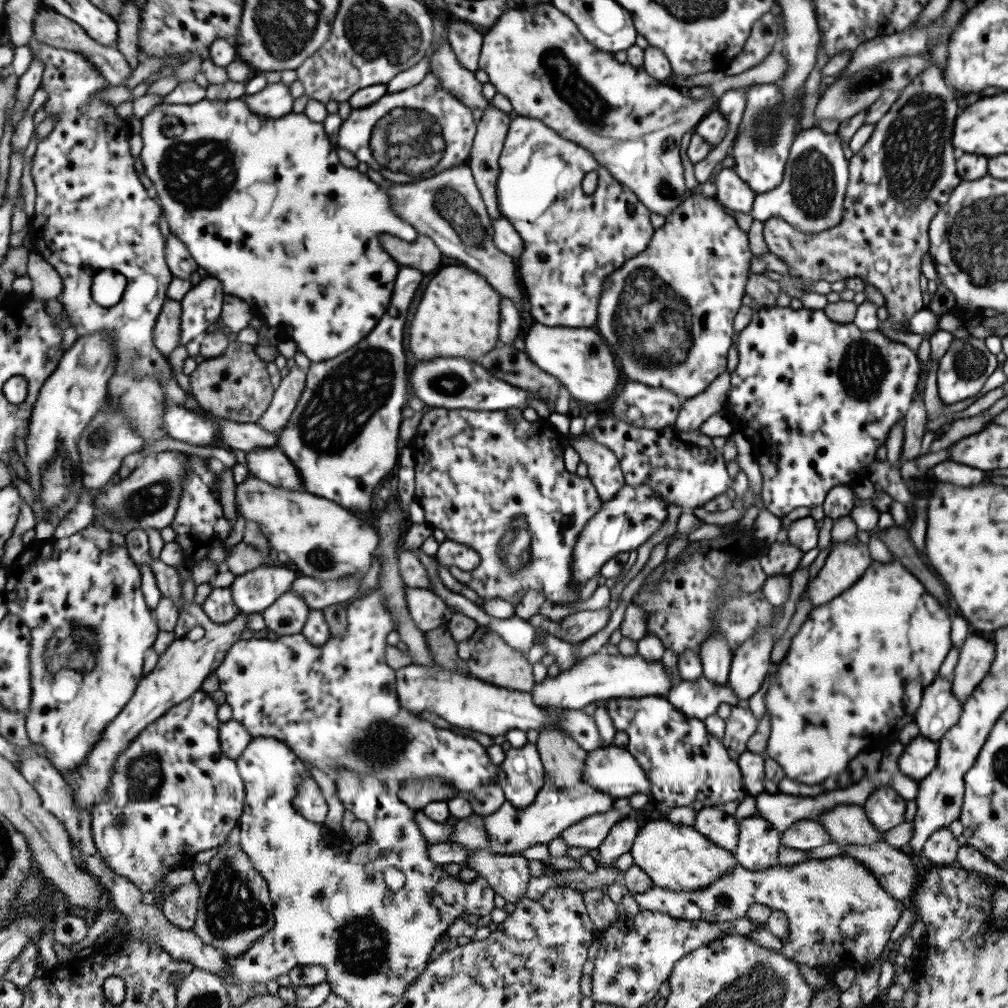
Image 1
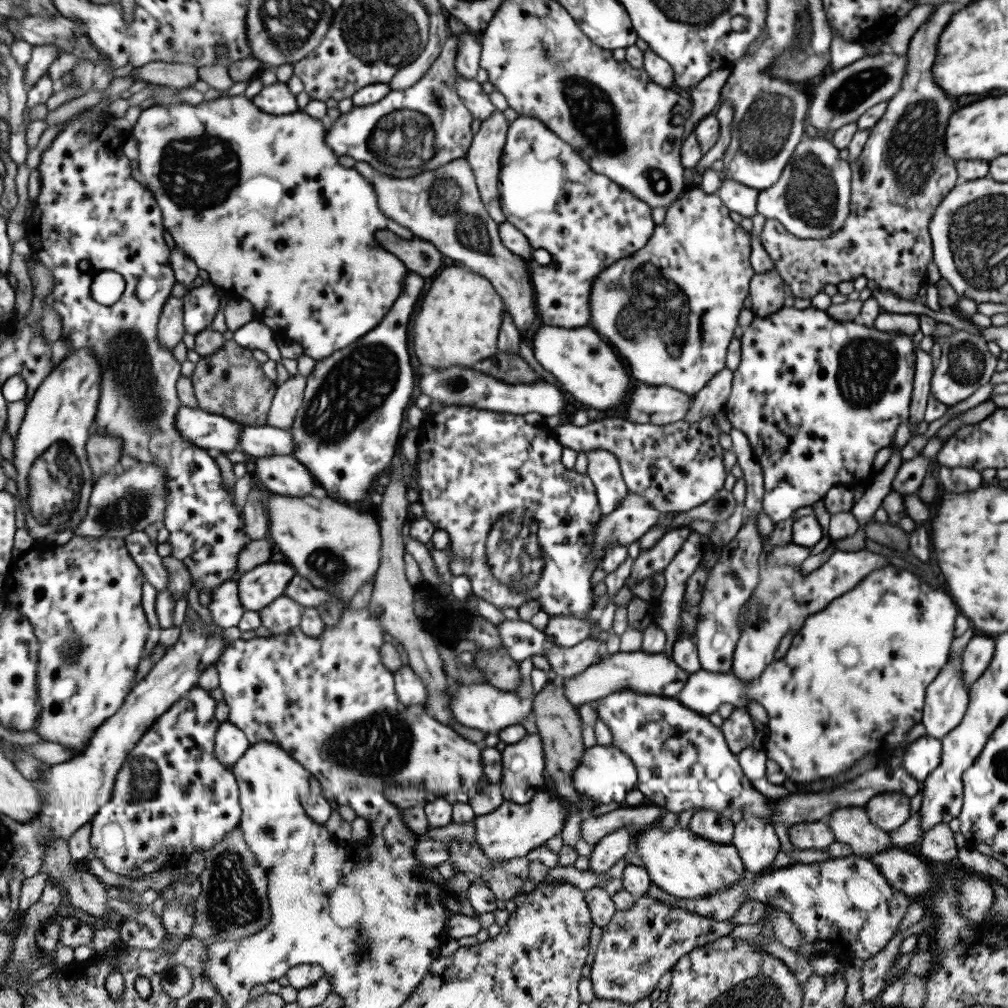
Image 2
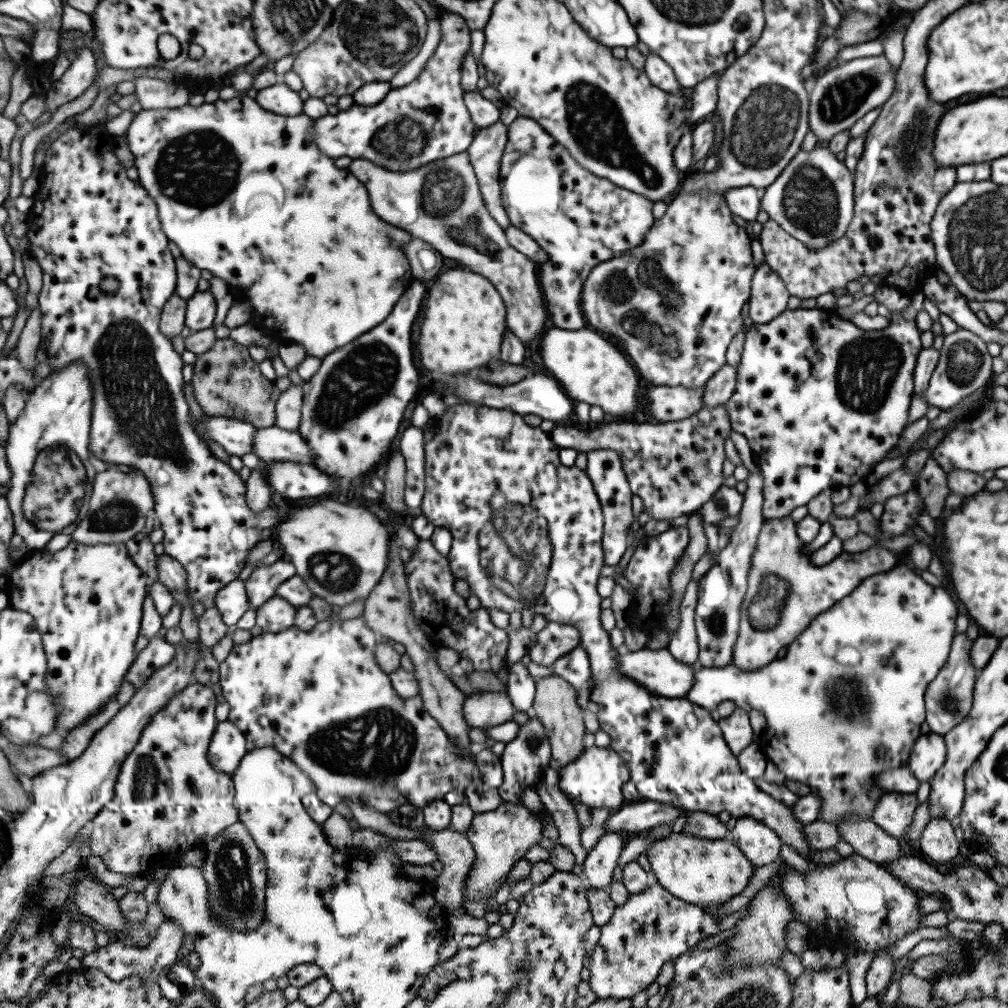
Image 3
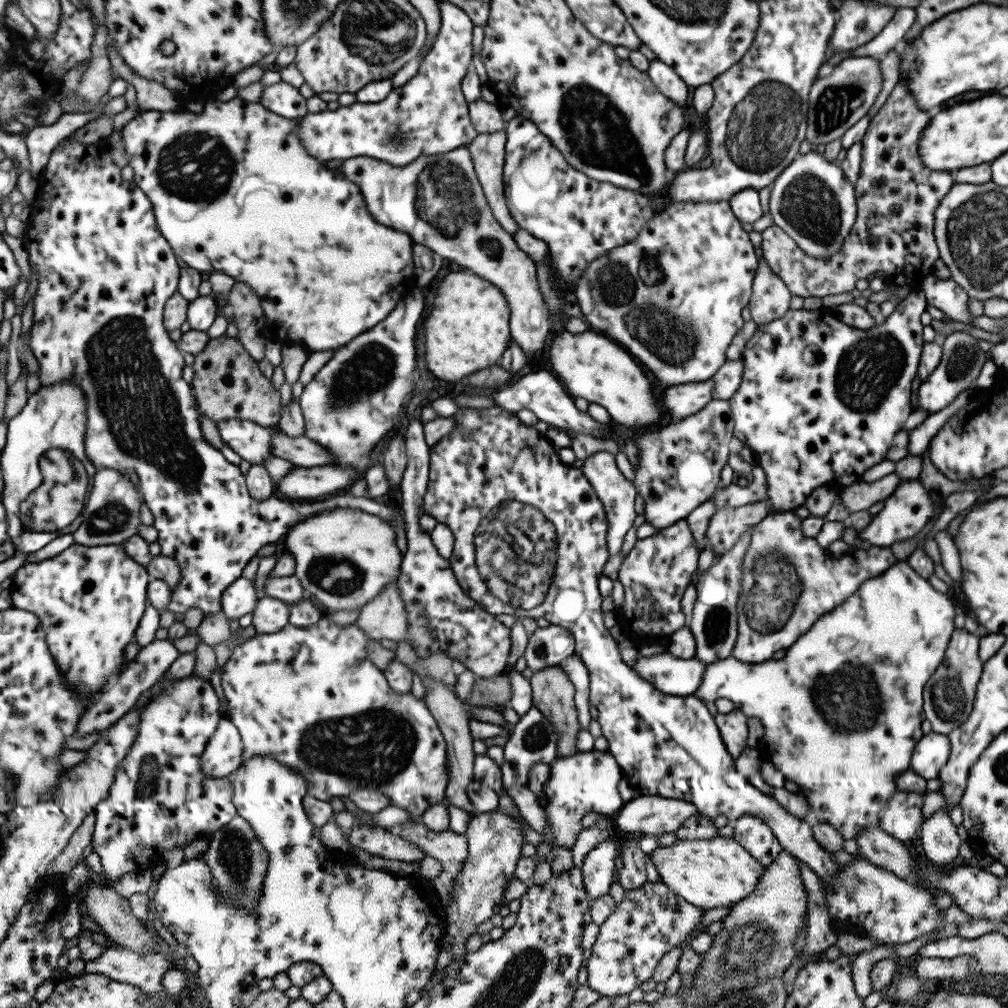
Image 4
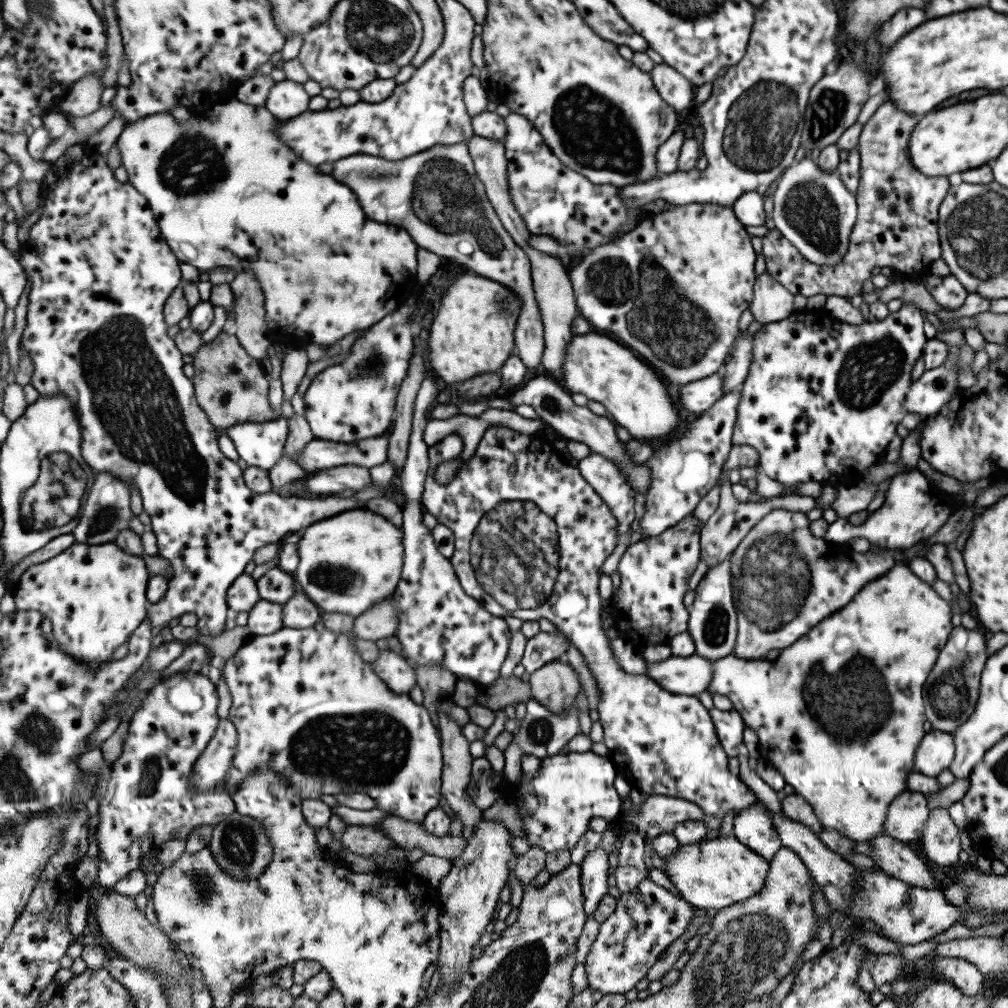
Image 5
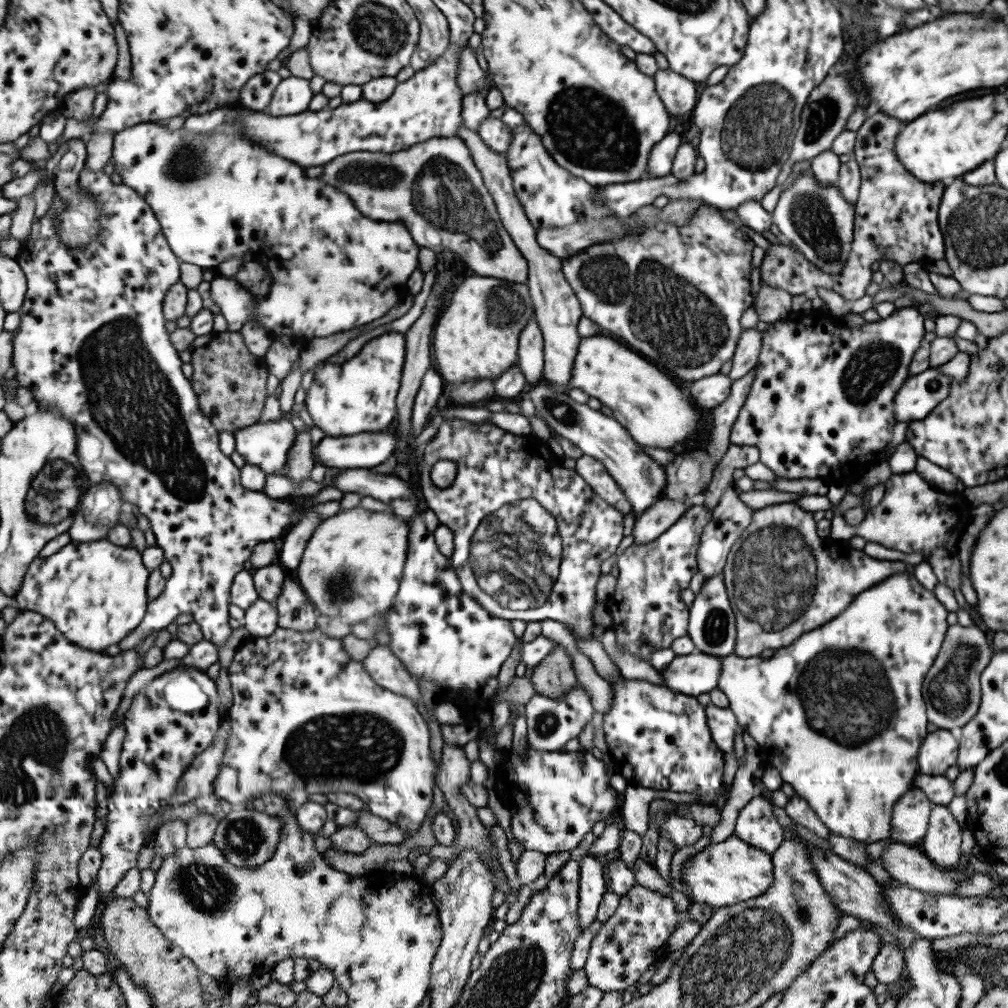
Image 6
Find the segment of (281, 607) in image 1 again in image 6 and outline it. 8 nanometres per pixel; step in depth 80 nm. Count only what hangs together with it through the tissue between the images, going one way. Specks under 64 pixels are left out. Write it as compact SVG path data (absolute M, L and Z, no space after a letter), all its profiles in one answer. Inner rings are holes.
M259 598L245 611L244 627L253 639L265 638L271 636L280 627L279 621L276 605Z

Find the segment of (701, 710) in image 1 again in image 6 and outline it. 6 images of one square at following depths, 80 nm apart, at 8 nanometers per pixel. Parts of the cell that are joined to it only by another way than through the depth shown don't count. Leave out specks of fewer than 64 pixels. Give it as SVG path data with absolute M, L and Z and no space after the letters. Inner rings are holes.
M898 572L856 594L853 602L839 616L835 616L833 620L829 620L823 626L814 628L811 632L805 632L803 636L798 636L786 647L775 649L769 658L760 656L743 658L735 656L733 653L722 657L722 670L720 670L716 688L727 697L728 709L734 714L741 730L747 732L758 744L762 756L762 765L777 770L780 778L783 779L783 783L788 784L793 788L796 795L807 802L811 811L815 813L817 819L831 834L865 844L875 843L889 837L891 808L897 803L898 798L901 798L905 792L912 788L911 780L919 774L915 759L917 759L920 744L928 735L926 704L923 702L921 687L924 676L933 664L933 659L939 652L945 631L949 626L946 623L947 611L935 598L933 591L923 588L912 574Z

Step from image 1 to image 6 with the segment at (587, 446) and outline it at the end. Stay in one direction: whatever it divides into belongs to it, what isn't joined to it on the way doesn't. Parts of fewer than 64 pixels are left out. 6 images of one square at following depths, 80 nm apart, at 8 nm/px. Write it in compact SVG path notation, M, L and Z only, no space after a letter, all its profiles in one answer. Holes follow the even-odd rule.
M581 455L576 458L574 470L599 498L618 510L623 517L628 512L635 516L625 495L620 492L616 482L607 474L605 467L598 460Z

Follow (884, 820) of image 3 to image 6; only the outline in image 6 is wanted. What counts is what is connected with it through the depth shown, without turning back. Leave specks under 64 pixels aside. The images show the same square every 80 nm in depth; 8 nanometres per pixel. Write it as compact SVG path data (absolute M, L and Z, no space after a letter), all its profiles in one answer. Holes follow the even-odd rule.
M911 788L891 808L889 838L912 846L926 834L932 804L919 788Z

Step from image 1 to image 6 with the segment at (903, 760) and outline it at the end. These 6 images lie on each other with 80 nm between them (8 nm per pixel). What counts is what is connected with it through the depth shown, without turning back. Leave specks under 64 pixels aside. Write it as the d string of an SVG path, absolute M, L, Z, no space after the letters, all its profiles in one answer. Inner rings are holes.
M937 729L933 732L929 732L920 744L917 753L917 768L918 773L923 775L944 775L945 771L956 764L958 754L958 742L957 739L945 729Z

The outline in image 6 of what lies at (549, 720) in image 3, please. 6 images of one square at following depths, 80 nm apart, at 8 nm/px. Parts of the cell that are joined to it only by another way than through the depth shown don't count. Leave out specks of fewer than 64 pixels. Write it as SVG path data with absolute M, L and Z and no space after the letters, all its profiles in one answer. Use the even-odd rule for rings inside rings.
M555 645L529 672L529 680L534 684L534 692L542 694L550 699L556 699L569 692L575 685L577 680L573 674L571 667L571 659L565 648L561 645Z

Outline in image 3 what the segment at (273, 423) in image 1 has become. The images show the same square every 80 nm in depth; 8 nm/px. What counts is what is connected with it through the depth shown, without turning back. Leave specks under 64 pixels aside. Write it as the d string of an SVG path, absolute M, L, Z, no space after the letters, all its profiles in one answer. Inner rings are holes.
M303 381L300 385L291 384L279 397L275 426L291 431L299 429L304 405L304 390L302 388Z

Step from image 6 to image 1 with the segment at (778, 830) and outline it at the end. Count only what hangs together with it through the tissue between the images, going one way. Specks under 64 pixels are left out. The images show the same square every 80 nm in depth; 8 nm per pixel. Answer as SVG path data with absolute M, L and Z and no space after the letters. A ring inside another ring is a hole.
M757 816L739 820L739 836L734 854L737 864L749 871L760 871L776 864L780 834Z

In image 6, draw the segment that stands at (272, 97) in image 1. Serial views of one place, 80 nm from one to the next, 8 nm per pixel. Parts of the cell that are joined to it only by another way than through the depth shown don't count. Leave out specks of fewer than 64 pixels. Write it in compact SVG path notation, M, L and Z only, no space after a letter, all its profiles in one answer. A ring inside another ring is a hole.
M292 76L275 89L271 104L265 110L273 116L289 116L310 110L314 92L309 80Z

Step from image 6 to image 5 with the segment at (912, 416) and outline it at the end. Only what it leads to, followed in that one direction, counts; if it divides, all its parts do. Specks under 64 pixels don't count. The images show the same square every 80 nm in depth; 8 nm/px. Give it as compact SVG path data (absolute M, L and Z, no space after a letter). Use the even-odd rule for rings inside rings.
M965 340L961 341L959 348L957 346L947 346L947 357L945 357L941 366L924 370L917 380L910 381L907 394L903 397L902 402L905 413L925 419L939 412L941 405L944 405L959 389L957 386L957 370L971 368L974 353L973 349L965 344Z

